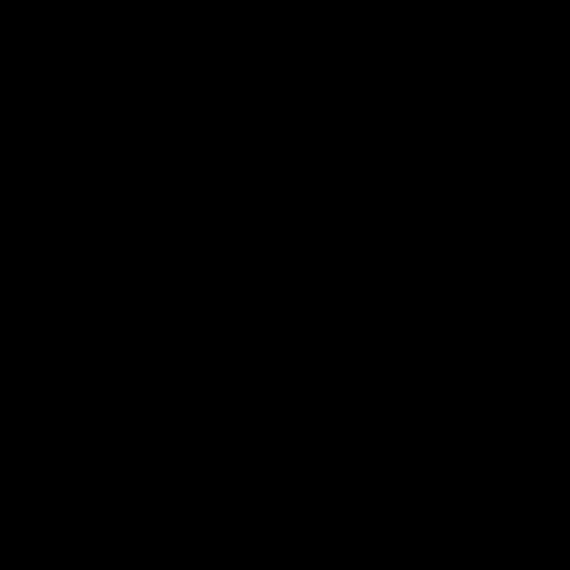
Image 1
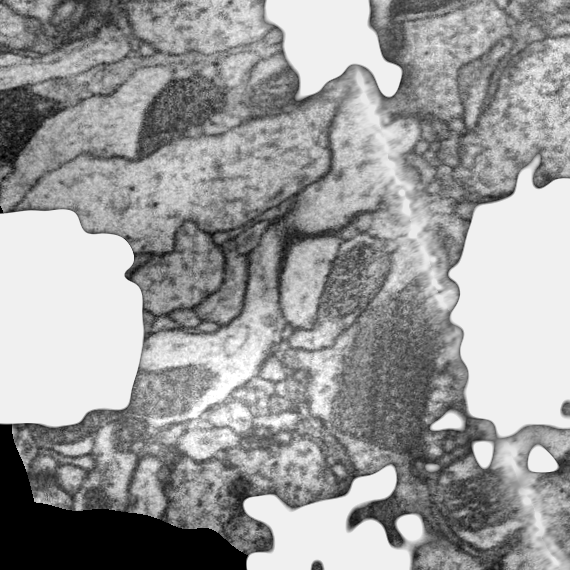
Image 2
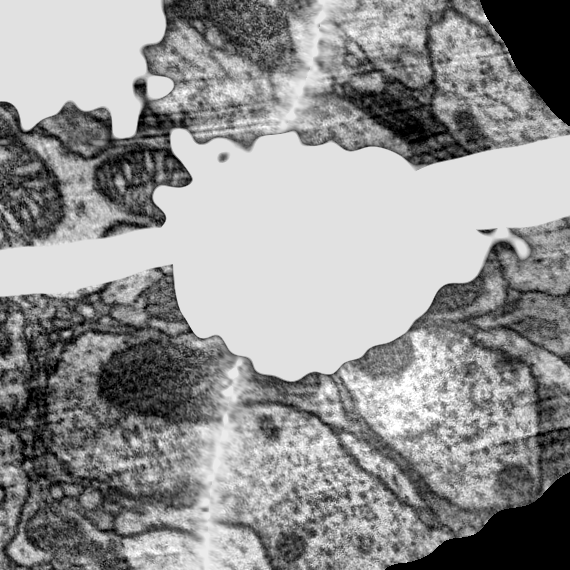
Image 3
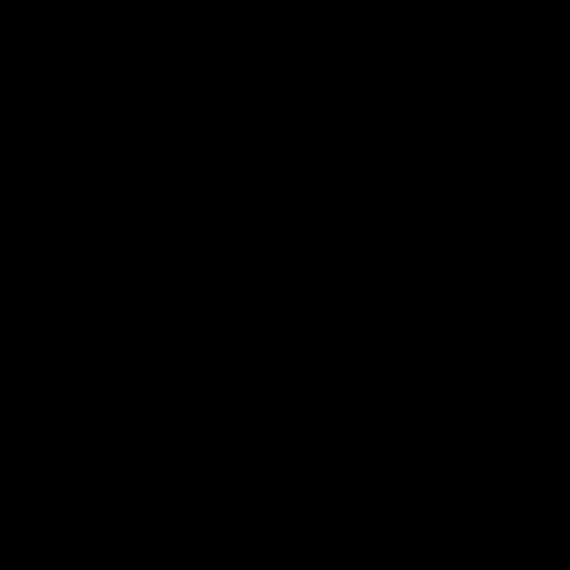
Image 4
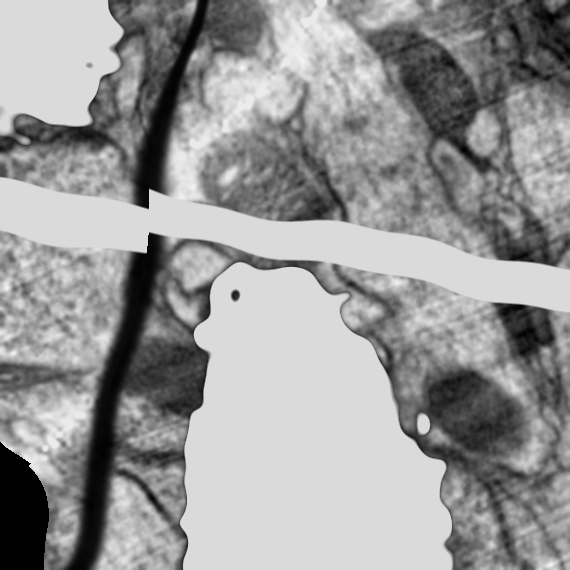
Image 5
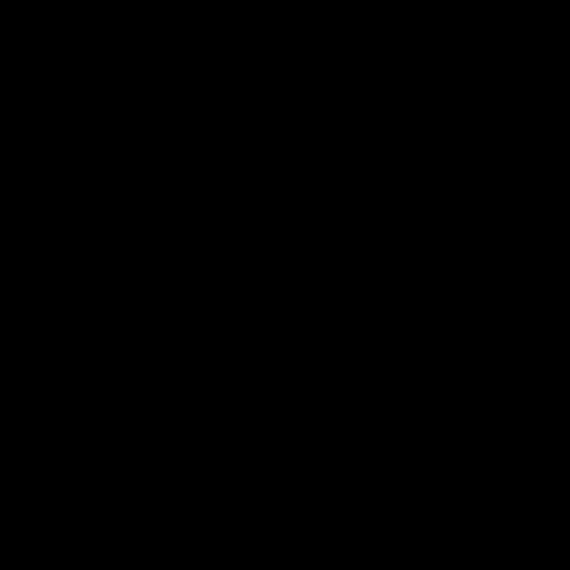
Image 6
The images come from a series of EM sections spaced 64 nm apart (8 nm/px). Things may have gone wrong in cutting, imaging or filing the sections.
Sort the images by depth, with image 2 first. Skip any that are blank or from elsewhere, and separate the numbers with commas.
2, 5, 3

